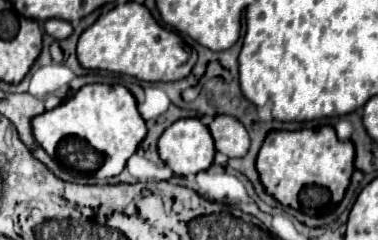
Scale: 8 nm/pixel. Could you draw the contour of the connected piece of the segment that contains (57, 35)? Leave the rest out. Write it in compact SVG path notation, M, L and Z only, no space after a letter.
M47 19L47 21L43 23L43 27L45 27L45 31L47 31L53 39L57 39L57 41L61 41L61 39L65 39L65 37L69 37L69 35L73 33L71 23L69 23L69 21L63 21L63 19Z

